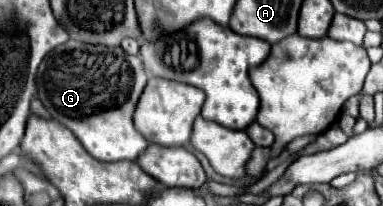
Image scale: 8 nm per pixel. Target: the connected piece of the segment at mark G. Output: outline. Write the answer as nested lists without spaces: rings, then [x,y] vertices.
[[[69,40],[49,52],[37,72],[39,100],[43,102],[47,112],[53,116],[53,120],[67,126],[83,144],[83,148],[101,162],[137,160],[139,154],[143,154],[143,150],[149,146],[149,142],[135,130],[133,124],[133,112],[145,84],[147,72],[143,70],[143,62],[139,56],[127,54],[121,46],[93,46],[77,40]]]

